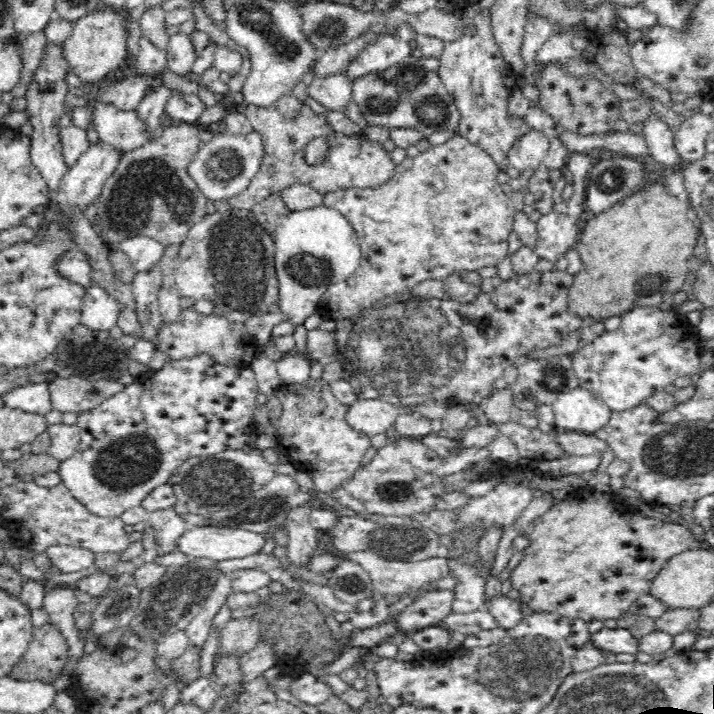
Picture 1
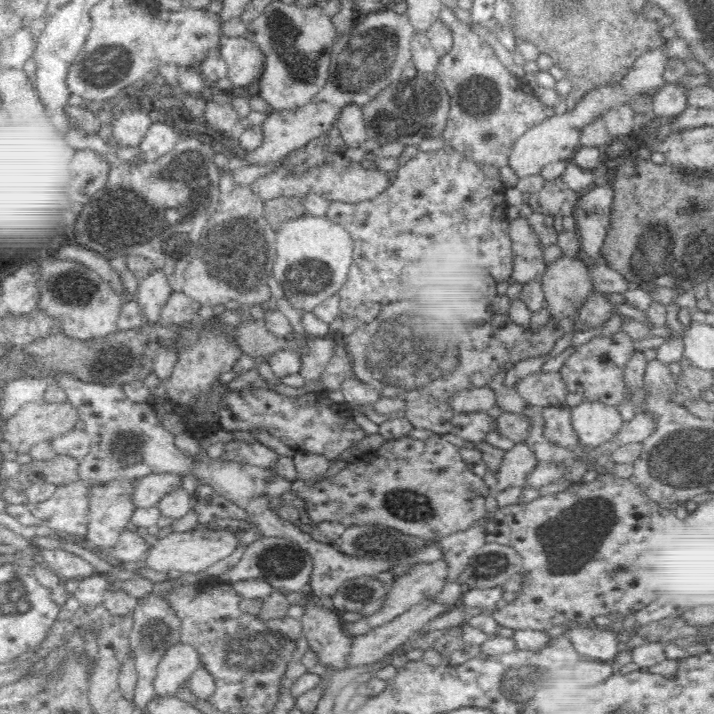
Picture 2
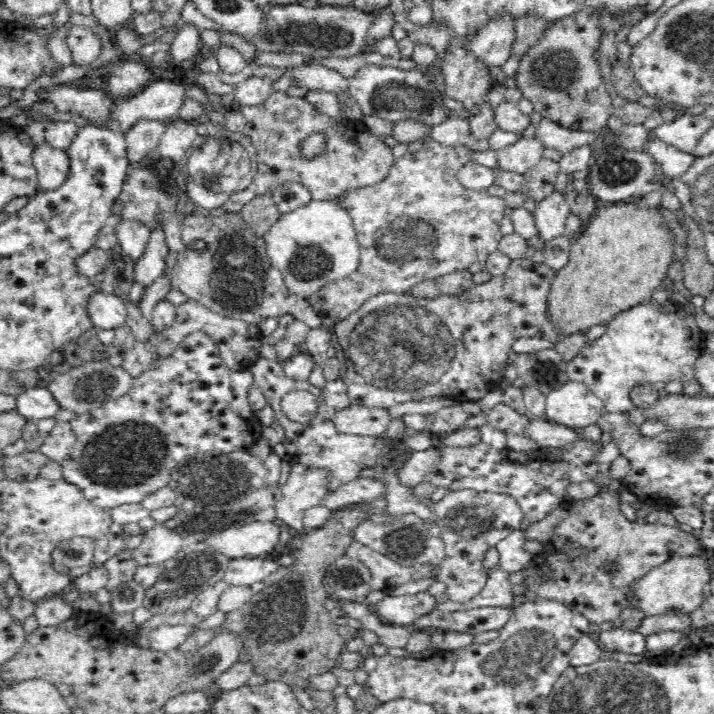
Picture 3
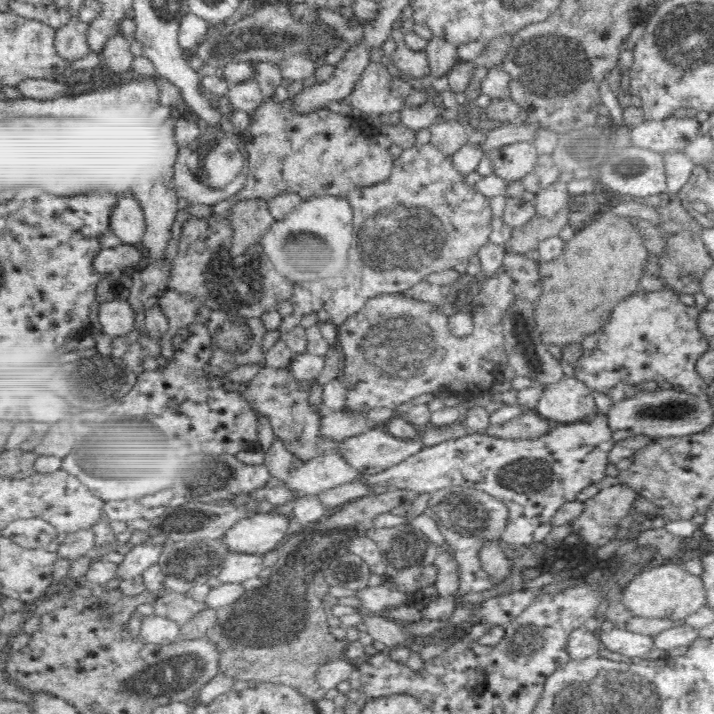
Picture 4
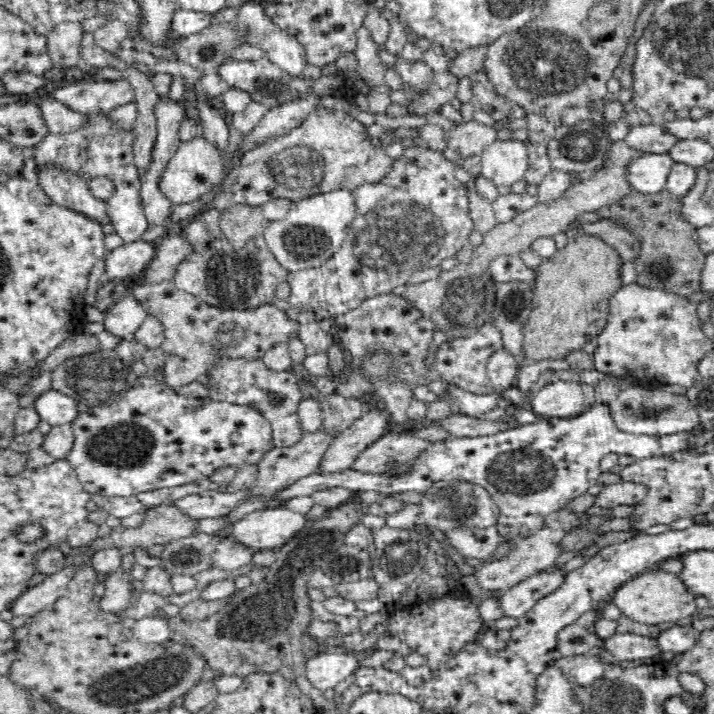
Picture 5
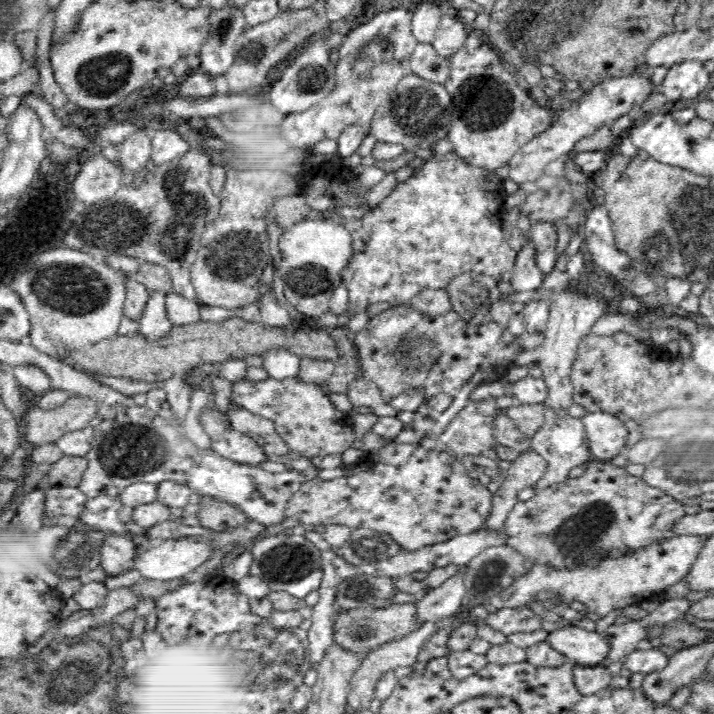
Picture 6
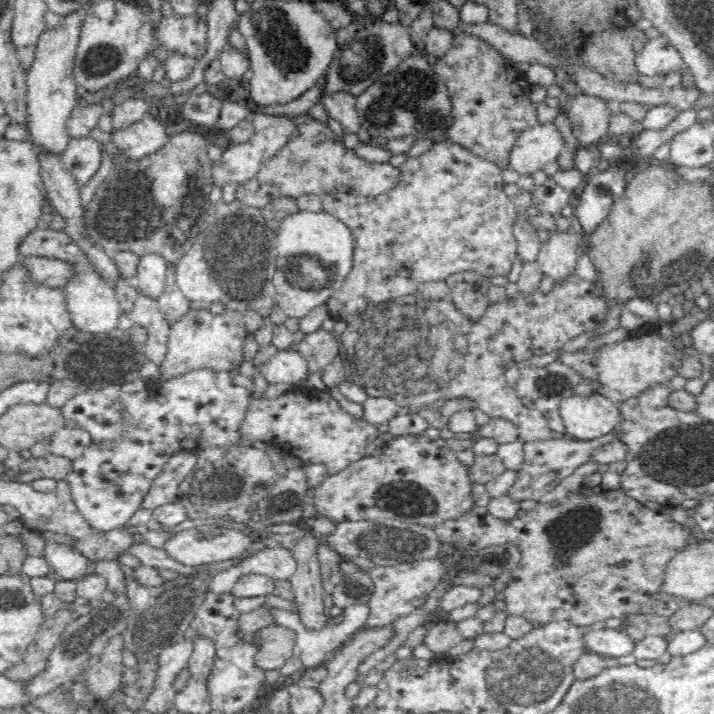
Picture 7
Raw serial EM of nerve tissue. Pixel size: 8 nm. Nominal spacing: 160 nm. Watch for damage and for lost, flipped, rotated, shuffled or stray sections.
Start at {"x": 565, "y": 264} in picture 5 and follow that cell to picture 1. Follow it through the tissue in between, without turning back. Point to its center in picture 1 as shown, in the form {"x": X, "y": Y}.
{"x": 633, "y": 255}

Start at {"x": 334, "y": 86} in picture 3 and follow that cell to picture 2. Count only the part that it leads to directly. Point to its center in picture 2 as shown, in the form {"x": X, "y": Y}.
{"x": 351, "y": 127}

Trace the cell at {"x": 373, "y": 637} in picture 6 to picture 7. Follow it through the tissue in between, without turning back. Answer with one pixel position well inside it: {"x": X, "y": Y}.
{"x": 395, "y": 588}

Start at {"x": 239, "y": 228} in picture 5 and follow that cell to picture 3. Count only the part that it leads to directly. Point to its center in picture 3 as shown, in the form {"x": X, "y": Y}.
{"x": 261, "y": 214}

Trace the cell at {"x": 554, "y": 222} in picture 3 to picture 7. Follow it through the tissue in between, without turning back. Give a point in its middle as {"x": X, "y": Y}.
{"x": 559, "y": 257}

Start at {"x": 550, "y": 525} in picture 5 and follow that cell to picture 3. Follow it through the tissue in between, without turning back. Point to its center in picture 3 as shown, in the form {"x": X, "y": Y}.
{"x": 473, "y": 522}

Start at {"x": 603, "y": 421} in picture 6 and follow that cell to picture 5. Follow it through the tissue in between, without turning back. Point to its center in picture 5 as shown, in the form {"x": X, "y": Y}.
{"x": 562, "y": 399}

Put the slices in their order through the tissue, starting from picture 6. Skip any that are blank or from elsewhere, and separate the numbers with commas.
6, 2, 7, 1, 3, 4, 5

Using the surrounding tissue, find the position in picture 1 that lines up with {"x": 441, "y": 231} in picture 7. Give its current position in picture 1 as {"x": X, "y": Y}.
{"x": 441, "y": 231}

